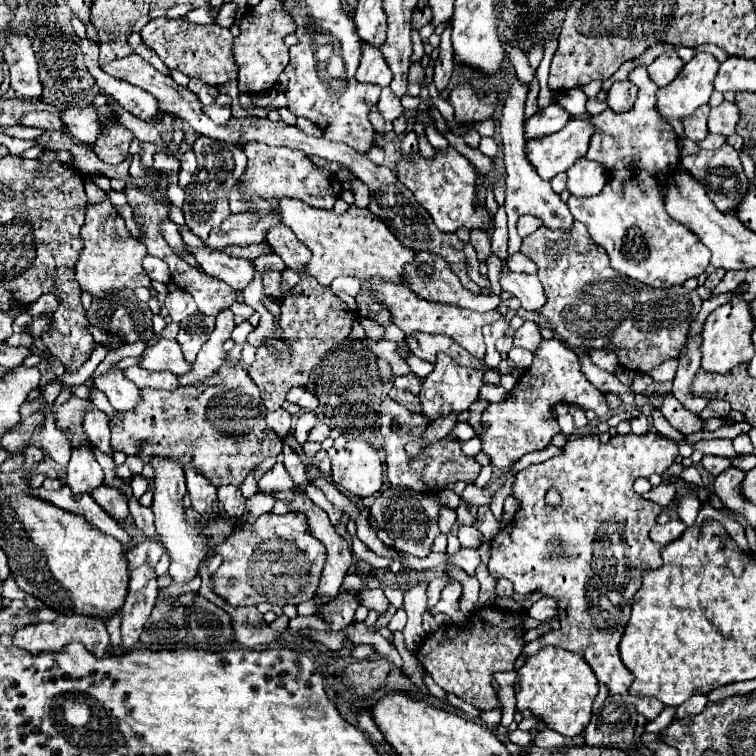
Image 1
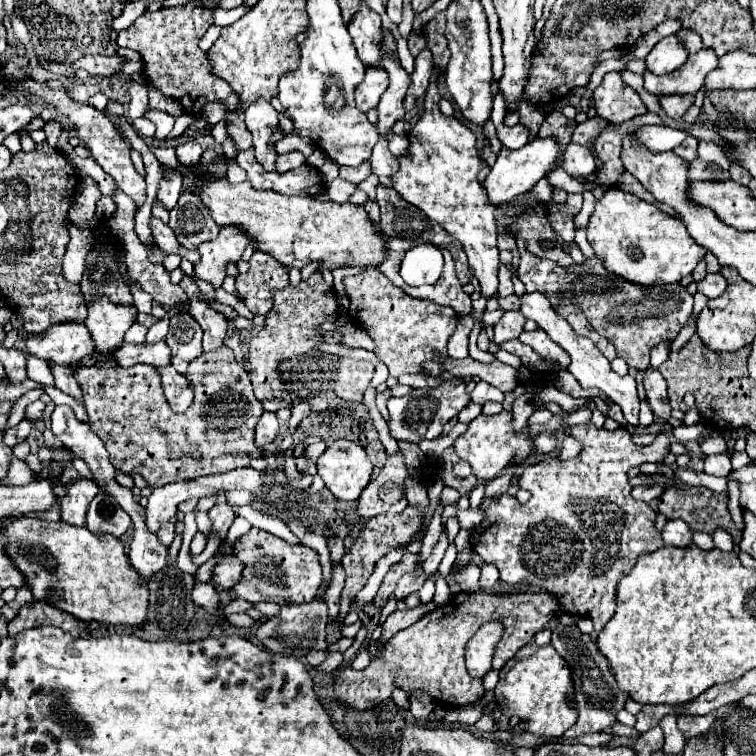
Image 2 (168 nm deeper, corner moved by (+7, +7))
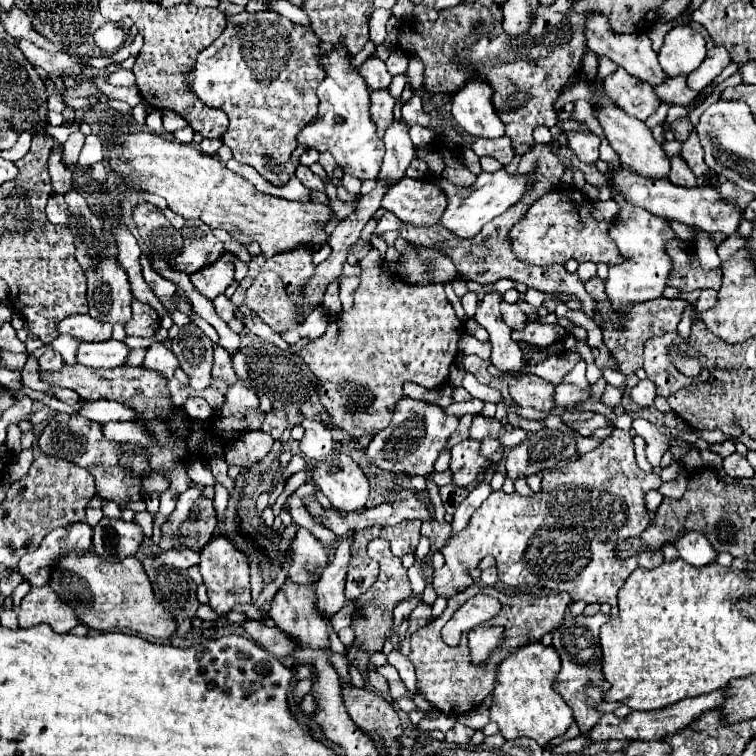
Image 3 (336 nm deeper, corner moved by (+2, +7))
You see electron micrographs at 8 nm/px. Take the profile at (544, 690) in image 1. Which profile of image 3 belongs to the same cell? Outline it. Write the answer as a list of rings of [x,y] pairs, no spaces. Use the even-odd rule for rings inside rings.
[[[542,642],[524,644],[498,664],[498,674],[492,690],[490,720],[498,724],[500,734],[506,740],[526,736],[544,746],[570,728],[574,714],[570,712],[570,706],[562,700],[562,696],[556,690],[552,690],[558,668],[558,652],[554,650],[554,646],[544,646]]]

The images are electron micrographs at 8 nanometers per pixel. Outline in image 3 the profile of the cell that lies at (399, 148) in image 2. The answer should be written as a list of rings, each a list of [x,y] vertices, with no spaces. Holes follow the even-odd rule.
[[[504,168],[494,174],[486,174],[486,172],[478,174],[476,184],[472,184],[470,188],[454,186],[446,178],[442,178],[440,174],[434,174],[434,172],[428,172],[428,176],[432,176],[432,180],[438,186],[442,186],[442,190],[446,192],[446,198],[448,198],[448,208],[440,218],[440,226],[458,238],[474,238],[484,228],[484,224],[488,224],[492,218],[500,216],[504,210],[514,206],[522,198],[522,194],[526,190],[530,190],[530,176],[518,176],[518,174],[510,176],[510,174],[506,174]]]

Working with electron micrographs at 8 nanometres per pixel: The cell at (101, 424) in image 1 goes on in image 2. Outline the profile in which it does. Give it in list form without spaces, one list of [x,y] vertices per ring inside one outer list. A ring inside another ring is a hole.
[[[49,362],[51,366],[51,374],[55,376],[55,386],[65,392],[65,394],[71,394],[77,402],[83,404],[83,392],[81,392],[81,386],[79,382],[75,380],[73,372],[69,366],[61,366],[61,364],[55,364],[55,362]]]

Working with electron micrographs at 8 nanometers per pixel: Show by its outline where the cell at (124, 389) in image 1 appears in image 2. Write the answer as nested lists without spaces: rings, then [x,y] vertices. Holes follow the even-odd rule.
[[[107,298],[93,300],[87,304],[87,308],[89,316],[85,320],[85,326],[89,328],[91,340],[95,342],[95,352],[93,358],[91,356],[83,358],[79,366],[97,366],[101,370],[115,368],[117,362],[113,354],[121,346],[125,332],[135,322],[137,308],[117,306]]]

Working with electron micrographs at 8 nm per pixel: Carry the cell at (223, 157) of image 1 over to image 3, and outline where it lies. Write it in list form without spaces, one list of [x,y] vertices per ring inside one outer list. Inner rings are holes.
[[[186,220],[180,234],[184,238],[184,248],[180,256],[174,258],[176,262],[174,268],[178,272],[194,274],[204,266],[214,264],[224,254],[222,242],[212,234],[212,228],[206,226],[204,222]]]

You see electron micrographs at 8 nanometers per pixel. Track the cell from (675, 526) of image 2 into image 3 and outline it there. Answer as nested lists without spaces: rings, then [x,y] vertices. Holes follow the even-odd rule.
[[[698,532],[684,534],[684,538],[678,540],[676,548],[680,552],[680,558],[684,562],[688,562],[690,566],[698,566],[700,568],[700,566],[708,566],[708,564],[716,562],[716,550]]]

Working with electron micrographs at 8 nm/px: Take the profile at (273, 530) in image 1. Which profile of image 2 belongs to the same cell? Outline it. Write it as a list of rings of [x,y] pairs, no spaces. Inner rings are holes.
[[[251,528],[243,534],[233,548],[233,556],[239,558],[245,568],[241,578],[231,588],[233,596],[249,600],[249,602],[281,602],[281,604],[301,604],[315,598],[317,588],[321,586],[323,574],[319,564],[319,554],[303,544],[289,544],[277,538],[271,532]]]

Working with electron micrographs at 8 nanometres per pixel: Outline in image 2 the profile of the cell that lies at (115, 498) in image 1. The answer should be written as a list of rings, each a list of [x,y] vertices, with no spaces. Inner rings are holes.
[[[97,494],[87,510],[87,528],[95,534],[113,534],[123,536],[131,524],[129,514],[109,496]]]

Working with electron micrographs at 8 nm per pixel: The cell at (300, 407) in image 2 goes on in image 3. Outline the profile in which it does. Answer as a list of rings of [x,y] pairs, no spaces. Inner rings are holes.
[[[304,420],[302,426],[306,428],[304,438],[300,440],[300,452],[308,458],[308,460],[322,460],[324,456],[328,456],[332,452],[334,440],[330,434],[330,428],[314,422],[314,420]]]

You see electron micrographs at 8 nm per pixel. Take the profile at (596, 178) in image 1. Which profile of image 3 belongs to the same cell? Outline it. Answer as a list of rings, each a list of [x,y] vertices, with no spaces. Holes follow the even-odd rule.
[[[564,130],[568,138],[570,150],[586,164],[594,164],[598,160],[598,146],[600,138],[592,132],[580,132],[580,130]]]

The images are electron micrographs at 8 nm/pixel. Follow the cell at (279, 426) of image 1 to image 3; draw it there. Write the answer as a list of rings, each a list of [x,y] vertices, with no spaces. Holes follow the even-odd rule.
[[[260,430],[246,432],[240,440],[232,442],[226,452],[228,466],[238,466],[242,470],[250,470],[256,462],[260,462],[272,450],[272,436]]]

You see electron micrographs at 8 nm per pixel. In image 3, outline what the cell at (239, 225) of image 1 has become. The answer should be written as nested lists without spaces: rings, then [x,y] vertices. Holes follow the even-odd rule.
[[[228,252],[222,254],[222,258],[214,266],[206,266],[206,270],[198,270],[198,274],[190,276],[192,286],[208,300],[214,300],[216,296],[224,294],[224,290],[234,280],[234,260],[236,256]]]

